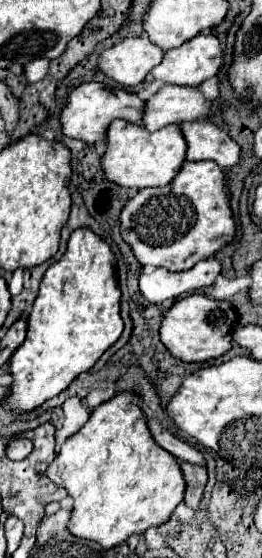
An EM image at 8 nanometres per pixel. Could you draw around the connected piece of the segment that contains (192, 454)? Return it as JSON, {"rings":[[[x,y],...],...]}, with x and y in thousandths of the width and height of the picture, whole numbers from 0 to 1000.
{"rings":[[[580,756],[580,781],[588,781],[588,789],[595,789],[626,806],[641,806],[649,814],[664,814],[687,828],[725,828],[725,832],[748,832],[748,835],[756,835],[756,832],[763,832],[763,835],[786,835],[786,821],[779,821],[779,814],[771,814],[756,803],[740,803],[740,799],[710,796],[702,789],[656,781],[634,767],[603,763],[595,756]]]}

